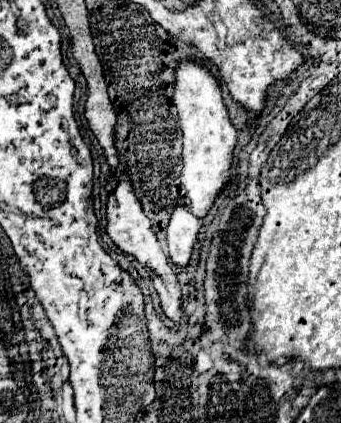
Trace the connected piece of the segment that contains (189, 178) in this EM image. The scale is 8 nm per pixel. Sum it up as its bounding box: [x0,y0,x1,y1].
[173,58,237,218]

